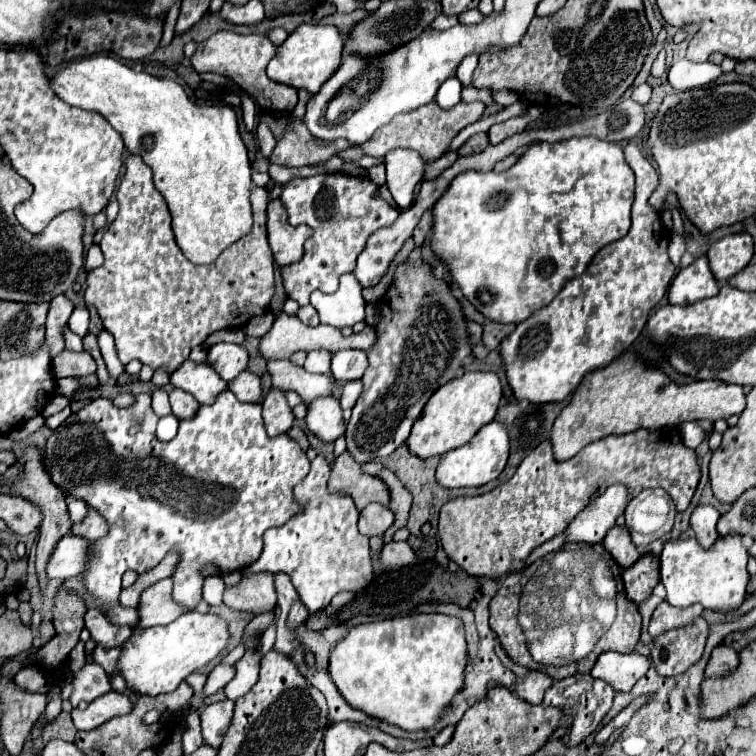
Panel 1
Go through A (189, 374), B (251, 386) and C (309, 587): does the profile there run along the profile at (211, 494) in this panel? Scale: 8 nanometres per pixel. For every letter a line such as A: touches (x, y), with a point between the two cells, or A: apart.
A: touches (215, 399)
B: touches (239, 399)
C: touches (286, 520)

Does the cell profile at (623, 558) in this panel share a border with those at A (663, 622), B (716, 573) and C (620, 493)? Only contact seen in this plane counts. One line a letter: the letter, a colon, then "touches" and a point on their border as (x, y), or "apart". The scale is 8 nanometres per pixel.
A: apart
B: apart
C: touches (607, 532)

